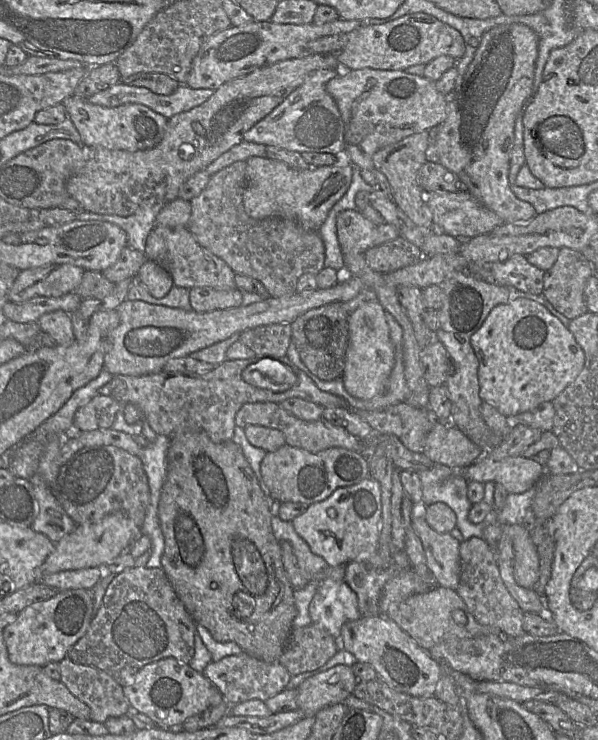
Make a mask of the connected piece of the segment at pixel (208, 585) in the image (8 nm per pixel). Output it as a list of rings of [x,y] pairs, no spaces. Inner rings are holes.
[[[183,430],[169,438],[167,473],[158,506],[158,518],[164,535],[164,552],[161,557],[161,568],[194,622],[201,624],[207,629],[213,639],[219,642],[234,642],[242,649],[242,652],[265,662],[279,662],[290,633],[294,628],[293,620],[297,614],[297,609],[294,599],[294,589],[288,580],[283,566],[280,545],[272,531],[271,518],[275,515],[275,512],[273,511],[271,501],[263,493],[241,447],[232,440],[224,443],[215,443],[201,430]],[[237,592],[243,592],[254,600],[253,611],[248,618],[240,619],[234,614],[233,596]]]

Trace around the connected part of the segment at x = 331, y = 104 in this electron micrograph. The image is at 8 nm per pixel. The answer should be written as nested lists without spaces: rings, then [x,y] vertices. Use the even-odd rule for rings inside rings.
[[[339,65],[336,69],[318,70],[309,75],[281,104],[246,131],[243,140],[299,153],[318,152],[336,155],[343,151],[344,123],[337,104],[326,91],[326,84],[336,76],[344,75],[346,71],[350,70]]]

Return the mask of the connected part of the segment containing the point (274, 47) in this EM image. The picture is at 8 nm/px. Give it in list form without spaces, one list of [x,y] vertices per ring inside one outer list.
[[[337,19],[317,25],[277,24],[252,21],[242,26],[230,26],[210,36],[194,58],[185,84],[193,89],[216,90],[223,83],[247,75],[277,62],[303,58],[309,54],[308,43],[321,37],[350,33],[365,25],[366,20]]]

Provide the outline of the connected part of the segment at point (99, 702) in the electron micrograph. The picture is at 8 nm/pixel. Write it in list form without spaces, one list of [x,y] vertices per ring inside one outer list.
[[[65,657],[59,663],[60,681],[90,708],[90,720],[104,723],[110,717],[126,715],[129,701],[120,686],[102,670],[76,664]]]

